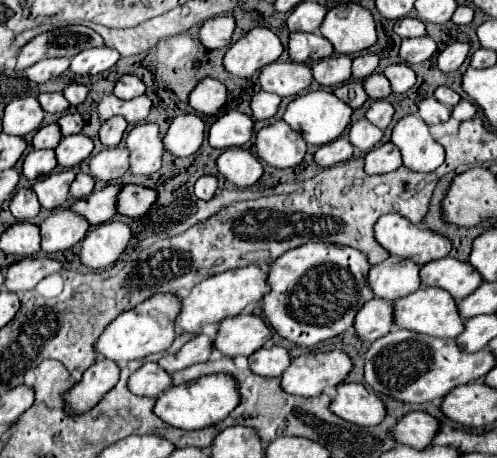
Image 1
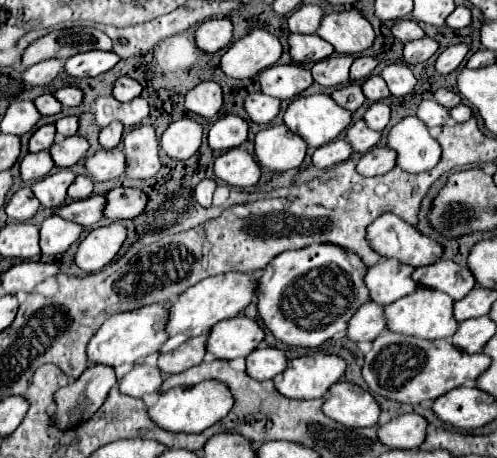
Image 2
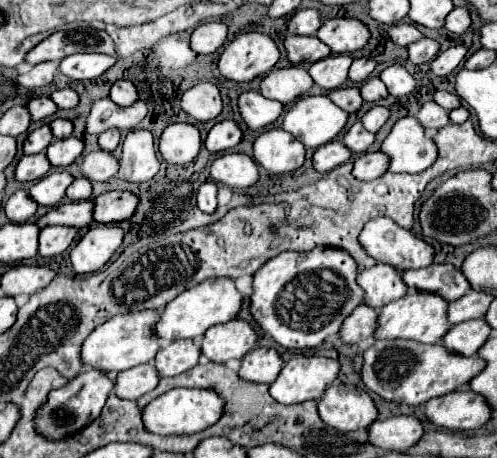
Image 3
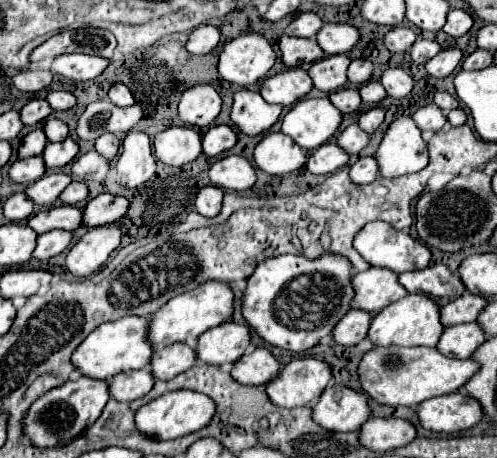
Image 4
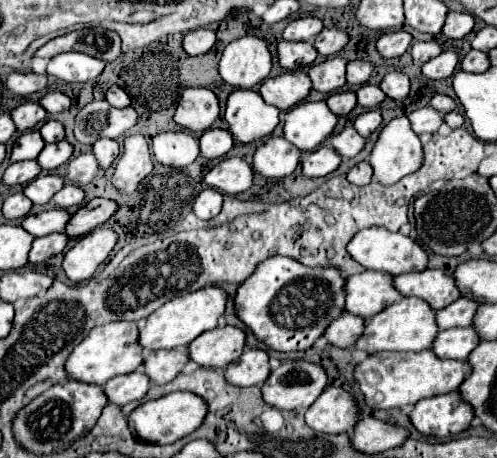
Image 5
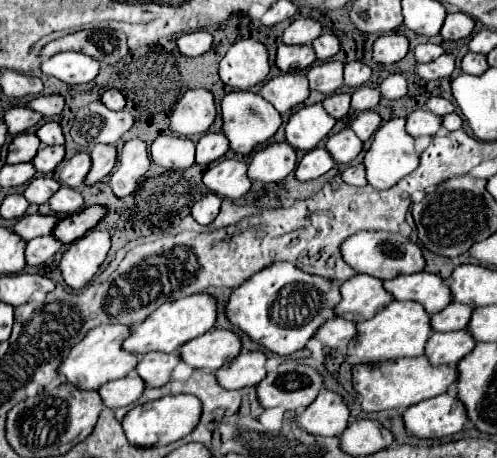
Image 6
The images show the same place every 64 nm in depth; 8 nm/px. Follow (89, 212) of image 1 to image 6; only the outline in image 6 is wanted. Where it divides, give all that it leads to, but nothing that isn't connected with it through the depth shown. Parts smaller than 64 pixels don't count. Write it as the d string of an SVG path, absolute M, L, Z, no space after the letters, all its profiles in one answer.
M42 214L24 216L10 230L28 242L32 238L52 234L52 224L56 224L56 220L58 220L56 216L42 216Z

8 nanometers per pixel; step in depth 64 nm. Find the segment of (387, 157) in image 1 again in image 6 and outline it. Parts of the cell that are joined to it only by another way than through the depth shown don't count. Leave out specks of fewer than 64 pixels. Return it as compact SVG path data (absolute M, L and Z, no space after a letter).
M360 164L360 166L350 166L350 168L346 168L342 174L342 180L346 182L346 184L350 184L350 186L366 186L368 182L366 182L366 176L364 176L364 166Z

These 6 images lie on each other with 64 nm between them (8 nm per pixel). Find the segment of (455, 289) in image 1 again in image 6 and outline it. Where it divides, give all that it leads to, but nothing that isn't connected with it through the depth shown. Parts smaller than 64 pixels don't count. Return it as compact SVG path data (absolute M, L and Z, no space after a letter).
M418 272L418 274L396 276L394 280L386 280L384 288L394 296L394 300L420 302L428 314L440 312L446 304L452 302L448 284L438 274Z

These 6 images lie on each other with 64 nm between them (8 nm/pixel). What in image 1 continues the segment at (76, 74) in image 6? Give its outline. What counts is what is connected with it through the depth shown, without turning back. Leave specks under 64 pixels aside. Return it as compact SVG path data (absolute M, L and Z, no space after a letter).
M90 48L90 50L84 50L80 54L76 54L70 62L70 72L74 74L90 74L90 76L96 76L100 72L106 72L110 70L116 62L118 62L120 54L114 50L114 48Z

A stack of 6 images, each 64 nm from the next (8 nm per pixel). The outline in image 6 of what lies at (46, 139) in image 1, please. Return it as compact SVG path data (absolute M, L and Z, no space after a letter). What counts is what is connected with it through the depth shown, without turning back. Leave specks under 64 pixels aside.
M18 134L8 146L6 164L32 162L38 148L40 148L40 140L36 140L36 134Z

